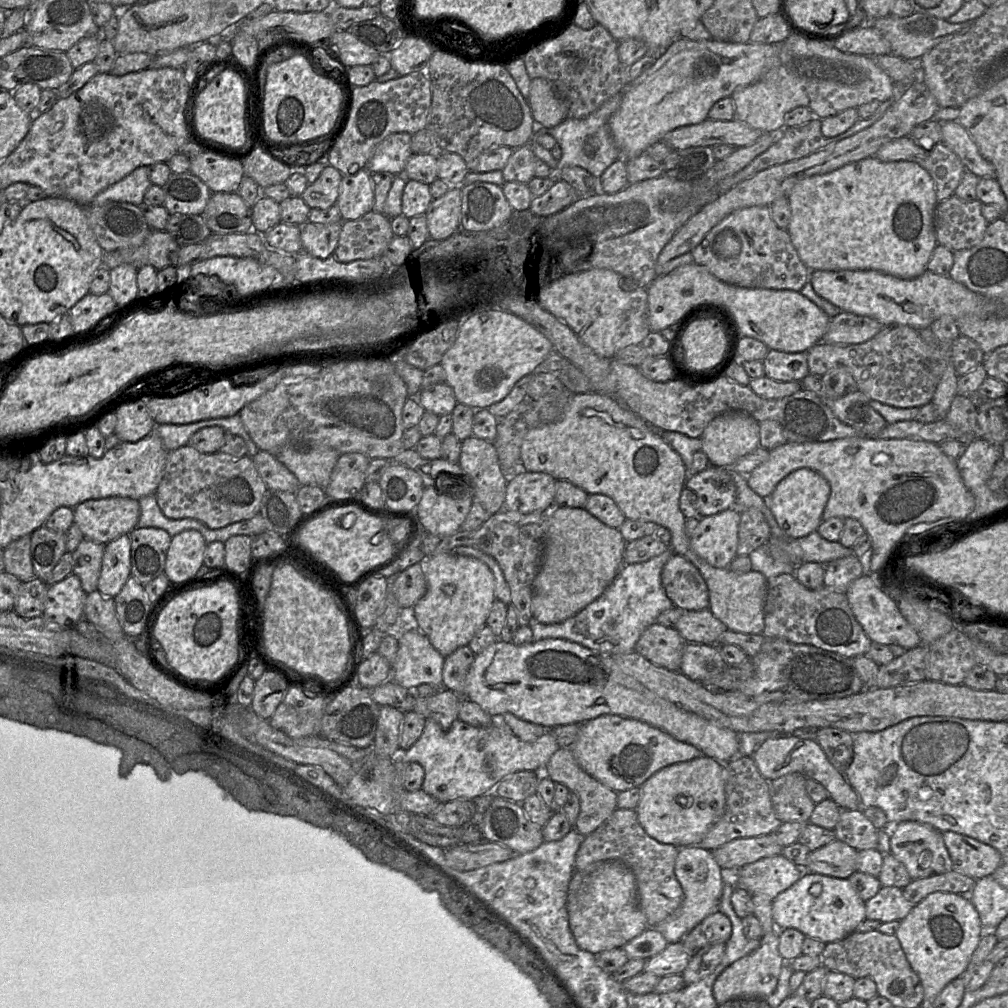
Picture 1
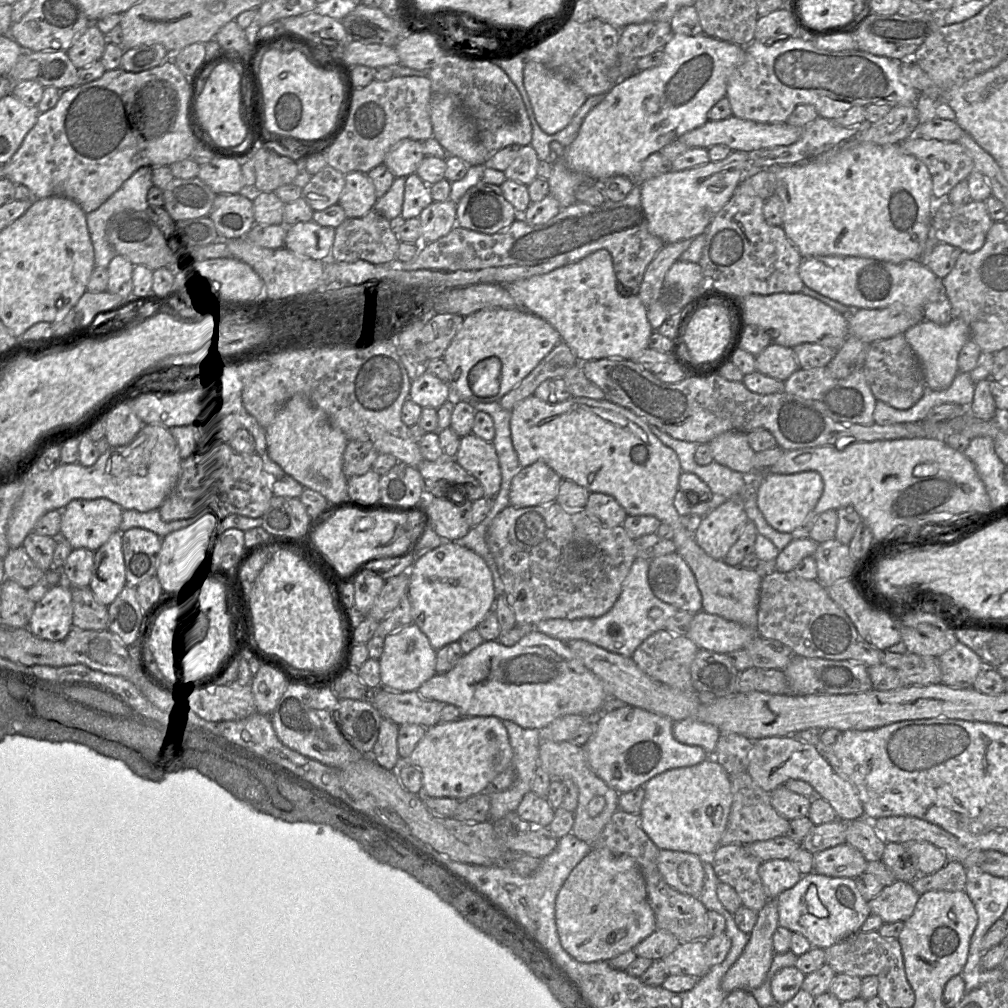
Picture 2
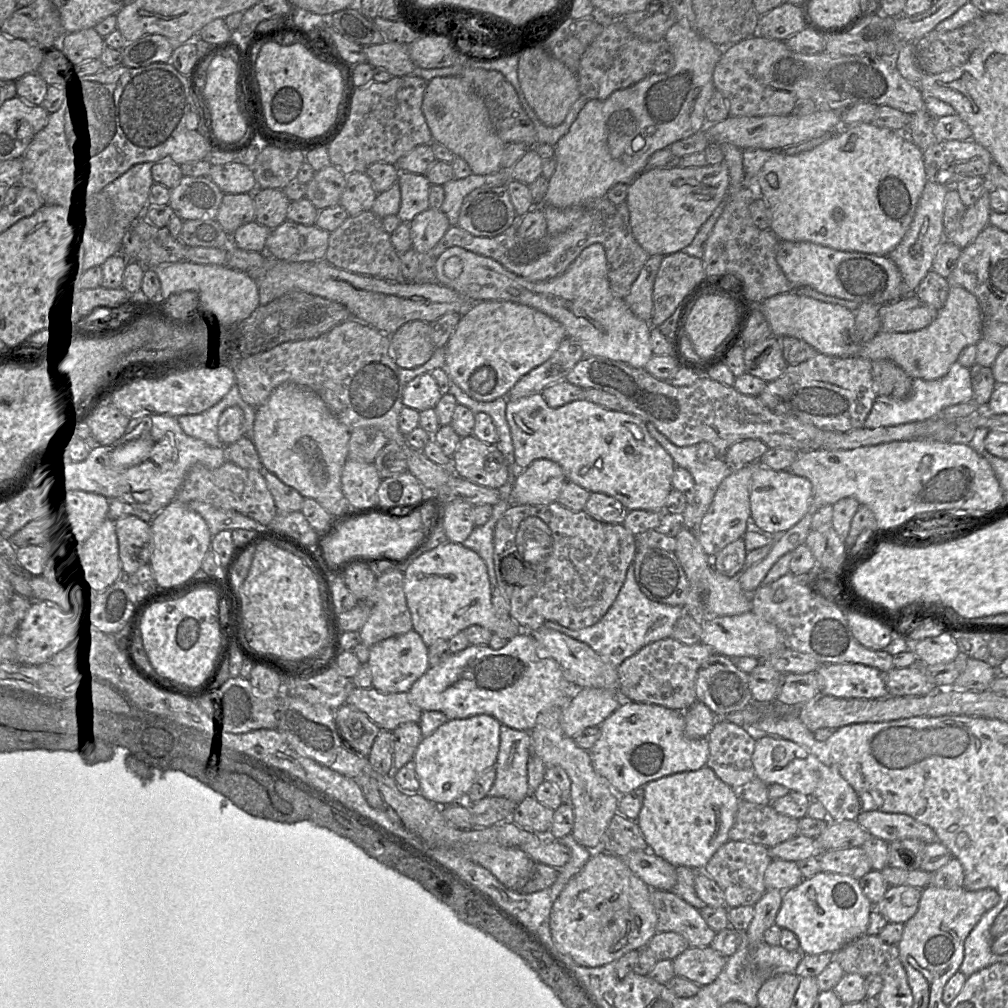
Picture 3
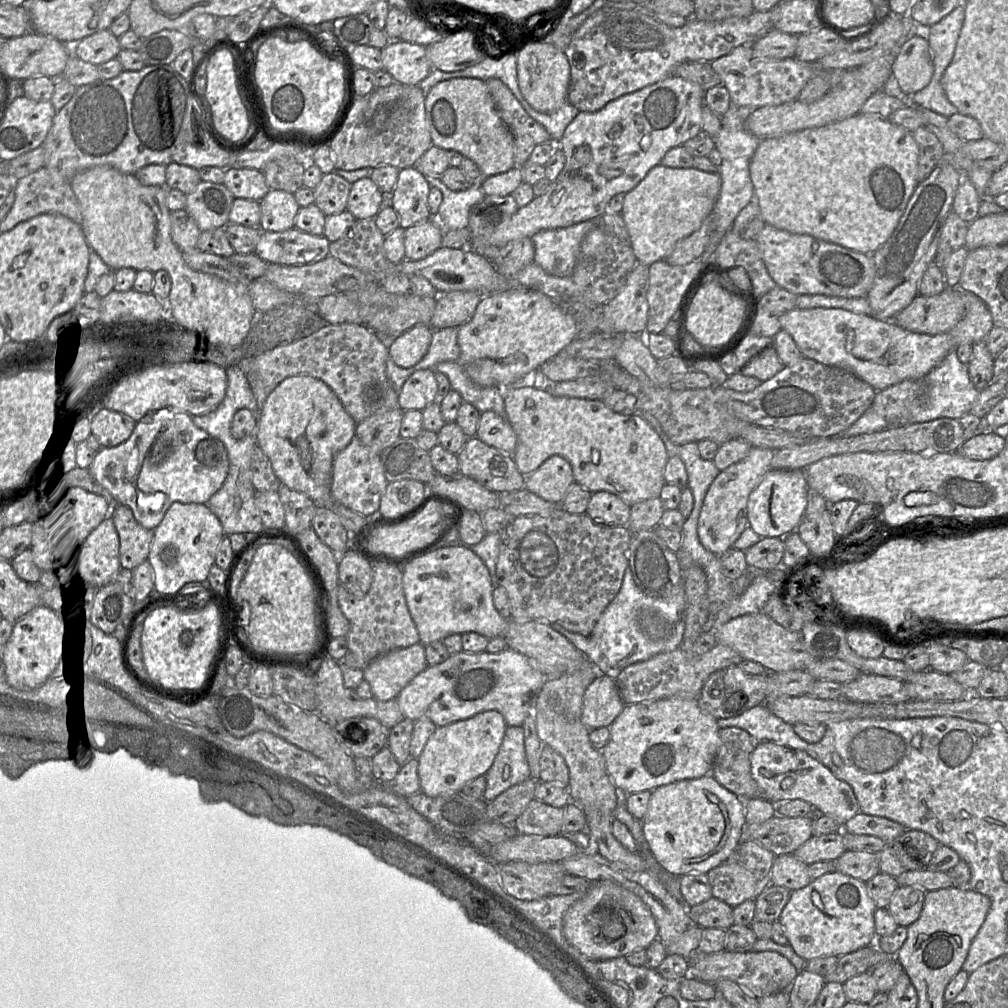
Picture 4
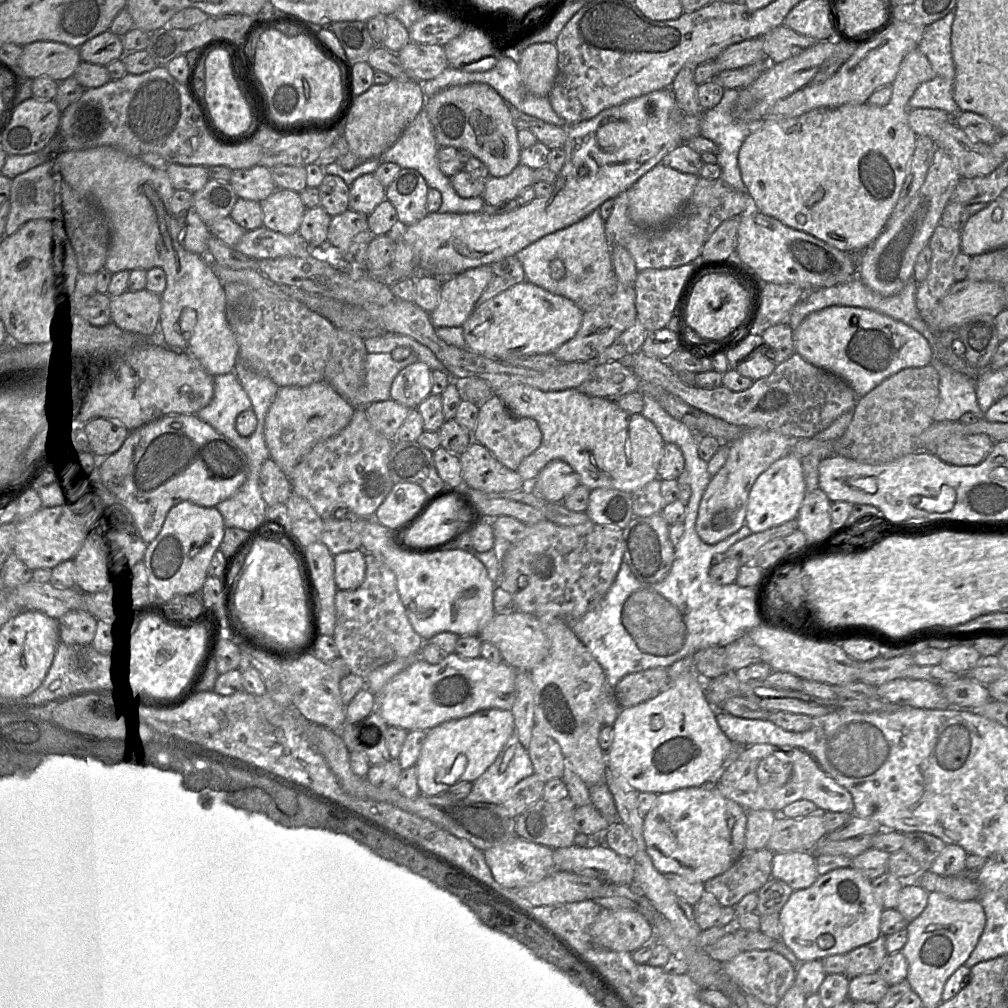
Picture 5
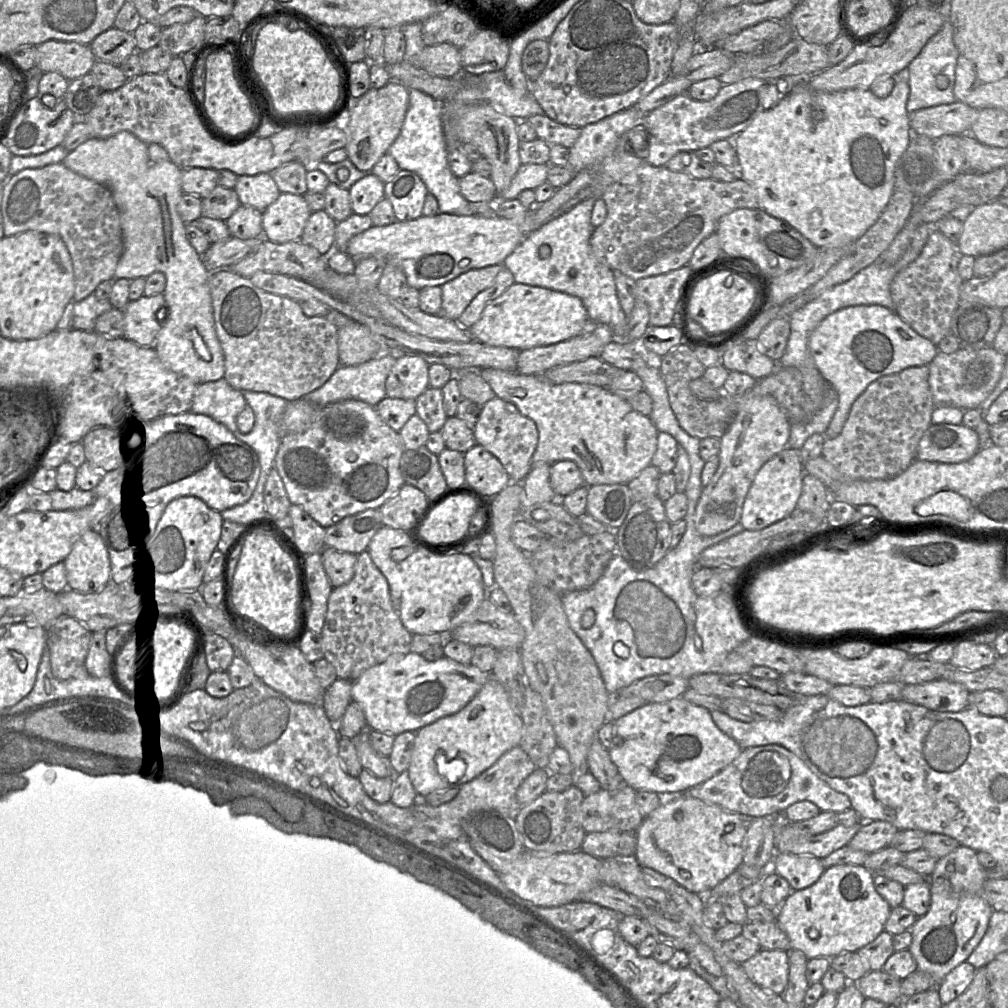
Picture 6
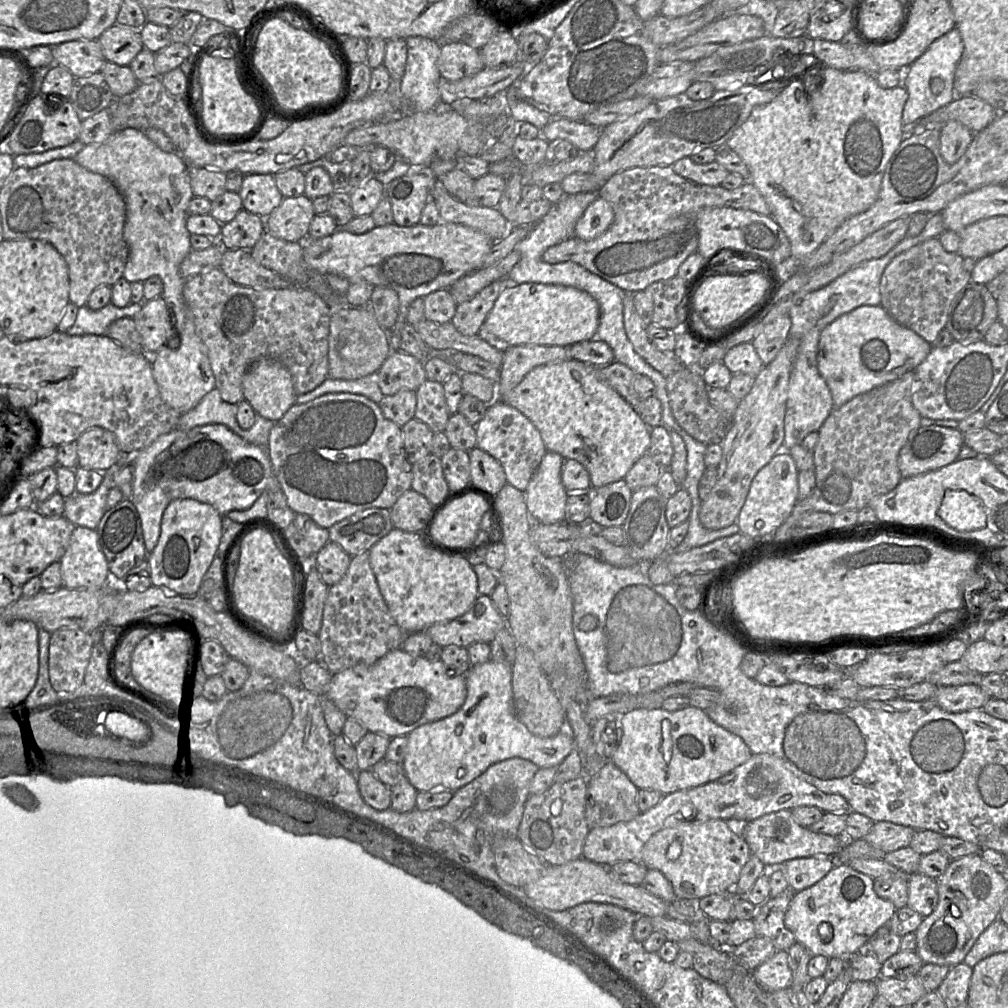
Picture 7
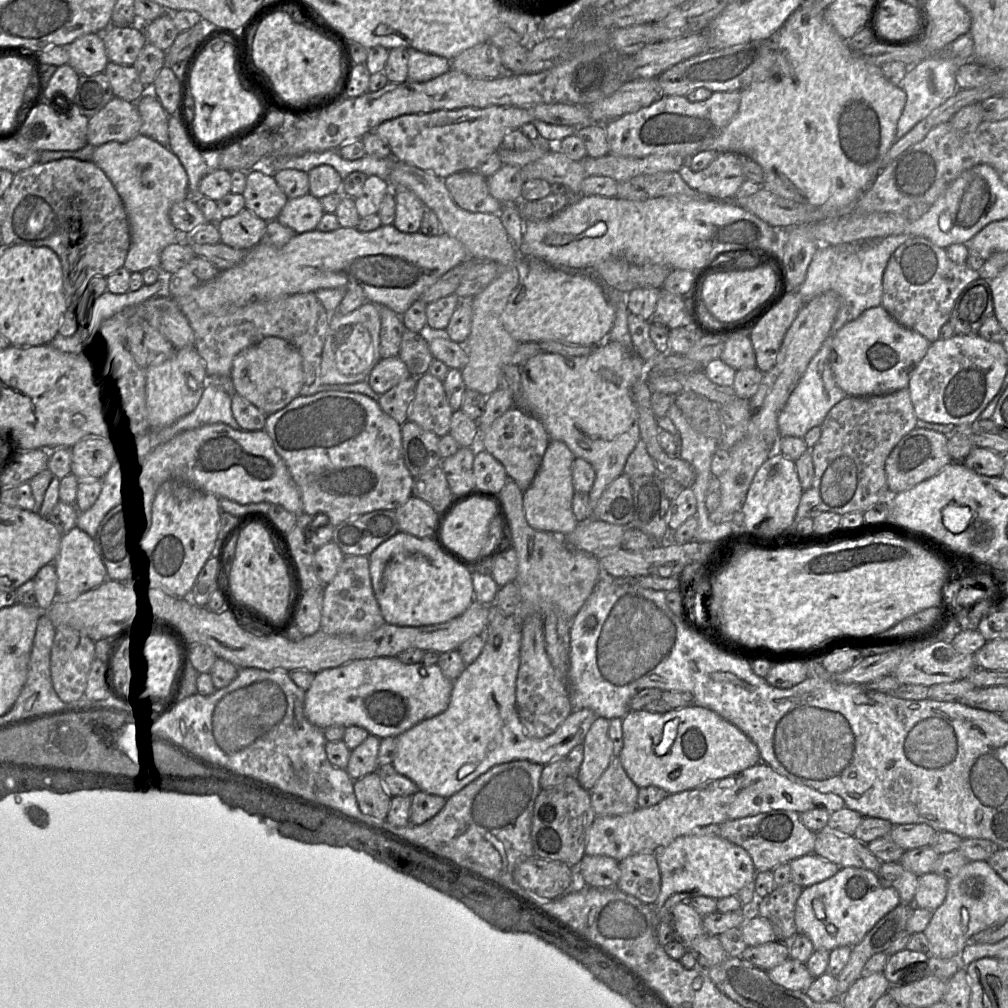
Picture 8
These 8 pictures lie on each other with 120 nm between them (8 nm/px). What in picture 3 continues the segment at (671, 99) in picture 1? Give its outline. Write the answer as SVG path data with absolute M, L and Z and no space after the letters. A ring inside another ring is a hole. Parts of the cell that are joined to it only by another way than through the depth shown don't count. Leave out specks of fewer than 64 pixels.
M678 22L670 27L665 40L675 59L670 71L651 73L634 85L614 91L604 100L588 100L581 109L568 132L554 146L556 168L548 179L543 204L559 208L587 206L595 199L606 197L607 191L617 183L630 185L648 168L648 160L656 151L706 127L705 110L715 91L713 71L723 49L702 37L694 28L684 27Z

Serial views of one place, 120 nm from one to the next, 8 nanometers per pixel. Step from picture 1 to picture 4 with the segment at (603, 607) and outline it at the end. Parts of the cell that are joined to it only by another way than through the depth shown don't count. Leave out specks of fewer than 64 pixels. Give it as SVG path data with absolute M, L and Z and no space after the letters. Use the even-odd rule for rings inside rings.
M629 567L624 572L621 587L606 607L588 635L566 630L557 623L548 625L564 636L596 667L600 675L616 679L623 669L636 662L678 649L684 639L686 597L683 585L677 585L670 596L653 597L635 584Z

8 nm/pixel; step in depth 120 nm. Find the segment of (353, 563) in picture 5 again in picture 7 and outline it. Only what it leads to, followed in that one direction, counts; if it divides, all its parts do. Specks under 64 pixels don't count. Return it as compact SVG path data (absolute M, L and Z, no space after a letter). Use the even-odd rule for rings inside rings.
M328 541L313 557L313 565L322 580L332 586L347 572L351 557L337 543Z

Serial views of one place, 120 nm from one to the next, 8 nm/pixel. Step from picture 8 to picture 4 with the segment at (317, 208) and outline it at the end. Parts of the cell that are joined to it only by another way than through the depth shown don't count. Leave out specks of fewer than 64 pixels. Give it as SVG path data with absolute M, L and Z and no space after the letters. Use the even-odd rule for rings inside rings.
M269 190L259 201L262 231L279 232L294 227L294 219L300 208L292 193Z

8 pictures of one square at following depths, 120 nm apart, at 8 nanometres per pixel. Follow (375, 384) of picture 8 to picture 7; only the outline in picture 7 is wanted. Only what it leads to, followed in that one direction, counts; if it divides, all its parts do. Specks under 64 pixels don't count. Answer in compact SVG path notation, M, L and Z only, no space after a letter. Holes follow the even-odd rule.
M400 350L389 353L377 374L378 385L384 396L403 389L416 391L427 379L424 362Z

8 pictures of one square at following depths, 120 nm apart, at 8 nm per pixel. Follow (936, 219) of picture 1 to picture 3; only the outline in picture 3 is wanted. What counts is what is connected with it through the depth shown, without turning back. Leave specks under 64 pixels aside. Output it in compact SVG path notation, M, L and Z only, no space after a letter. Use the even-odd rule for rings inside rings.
M987 188L972 206L966 208L958 228L951 235L948 235L947 241L963 249L975 240L989 224L991 212L989 194L990 188Z

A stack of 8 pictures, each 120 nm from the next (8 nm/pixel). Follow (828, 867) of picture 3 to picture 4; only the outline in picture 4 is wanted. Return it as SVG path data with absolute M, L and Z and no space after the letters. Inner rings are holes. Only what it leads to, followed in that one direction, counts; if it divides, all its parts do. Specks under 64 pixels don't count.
M845 851L836 861L835 870L866 882L880 873L877 853Z

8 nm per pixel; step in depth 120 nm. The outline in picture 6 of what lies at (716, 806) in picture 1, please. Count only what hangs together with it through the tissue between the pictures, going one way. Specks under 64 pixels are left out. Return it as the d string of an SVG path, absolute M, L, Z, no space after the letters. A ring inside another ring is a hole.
M689 795L669 796L646 815L637 829L634 859L641 867L672 878L689 892L707 896L743 864L746 831L747 824L738 813Z

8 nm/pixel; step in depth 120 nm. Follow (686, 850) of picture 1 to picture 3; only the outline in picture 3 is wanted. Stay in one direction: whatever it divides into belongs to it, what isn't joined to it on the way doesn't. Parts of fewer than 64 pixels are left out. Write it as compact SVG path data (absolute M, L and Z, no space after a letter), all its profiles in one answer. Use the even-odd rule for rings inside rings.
M632 851L619 856L647 886L651 889L671 891L677 875L676 867L649 851Z

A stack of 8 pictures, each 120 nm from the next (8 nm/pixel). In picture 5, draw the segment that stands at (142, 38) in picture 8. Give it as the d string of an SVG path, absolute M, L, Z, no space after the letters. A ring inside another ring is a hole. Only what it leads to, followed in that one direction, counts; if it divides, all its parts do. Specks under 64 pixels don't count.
M110 30L86 41L79 47L81 62L106 66L113 60L120 59L125 54L122 37Z

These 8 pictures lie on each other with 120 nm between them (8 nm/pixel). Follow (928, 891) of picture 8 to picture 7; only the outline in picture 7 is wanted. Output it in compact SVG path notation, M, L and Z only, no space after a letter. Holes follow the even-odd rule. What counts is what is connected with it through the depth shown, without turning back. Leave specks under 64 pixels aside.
M922 873L908 877L907 906L923 917L929 916L938 904L938 886L936 879Z

